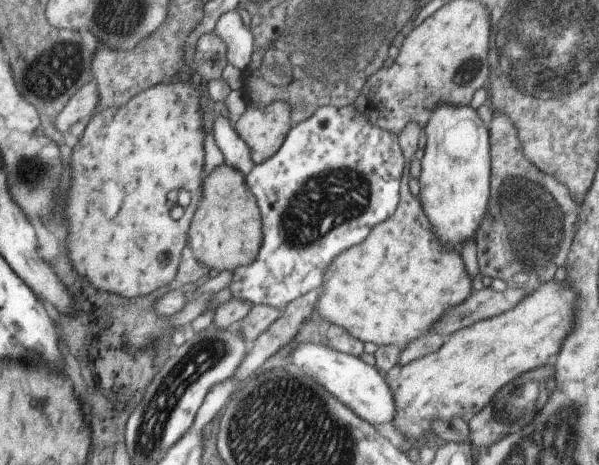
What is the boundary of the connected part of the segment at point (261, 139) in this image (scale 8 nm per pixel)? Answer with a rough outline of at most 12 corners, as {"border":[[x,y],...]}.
{"border":[[248,106],[234,125],[253,163],[266,163],[290,132],[290,106]]}

